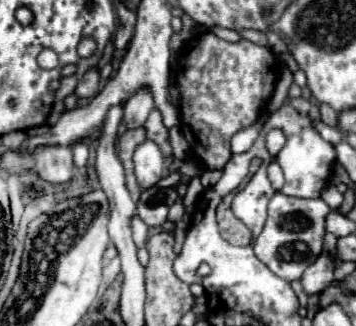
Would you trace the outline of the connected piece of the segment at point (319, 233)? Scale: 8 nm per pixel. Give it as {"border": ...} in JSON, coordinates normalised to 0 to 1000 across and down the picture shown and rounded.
{"border":[[[778,592],[756,623],[750,684],[716,733],[716,782],[789,856],[846,856],[851,831],[907,776],[913,666],[924,647],[930,641],[907,610],[840,610]]]}

